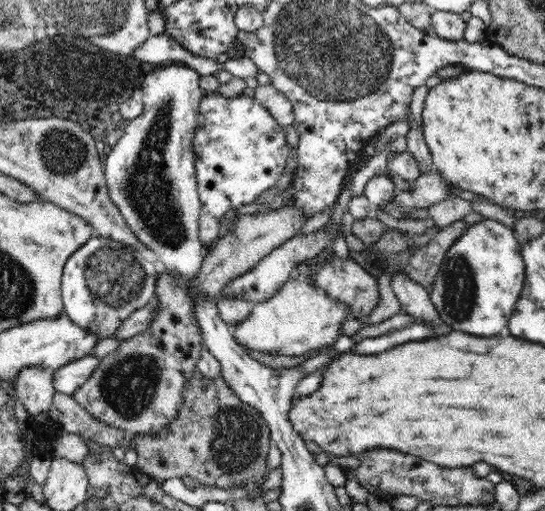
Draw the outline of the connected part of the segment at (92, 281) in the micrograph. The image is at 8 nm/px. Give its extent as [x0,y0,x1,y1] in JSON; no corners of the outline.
[62,235,155,341]

